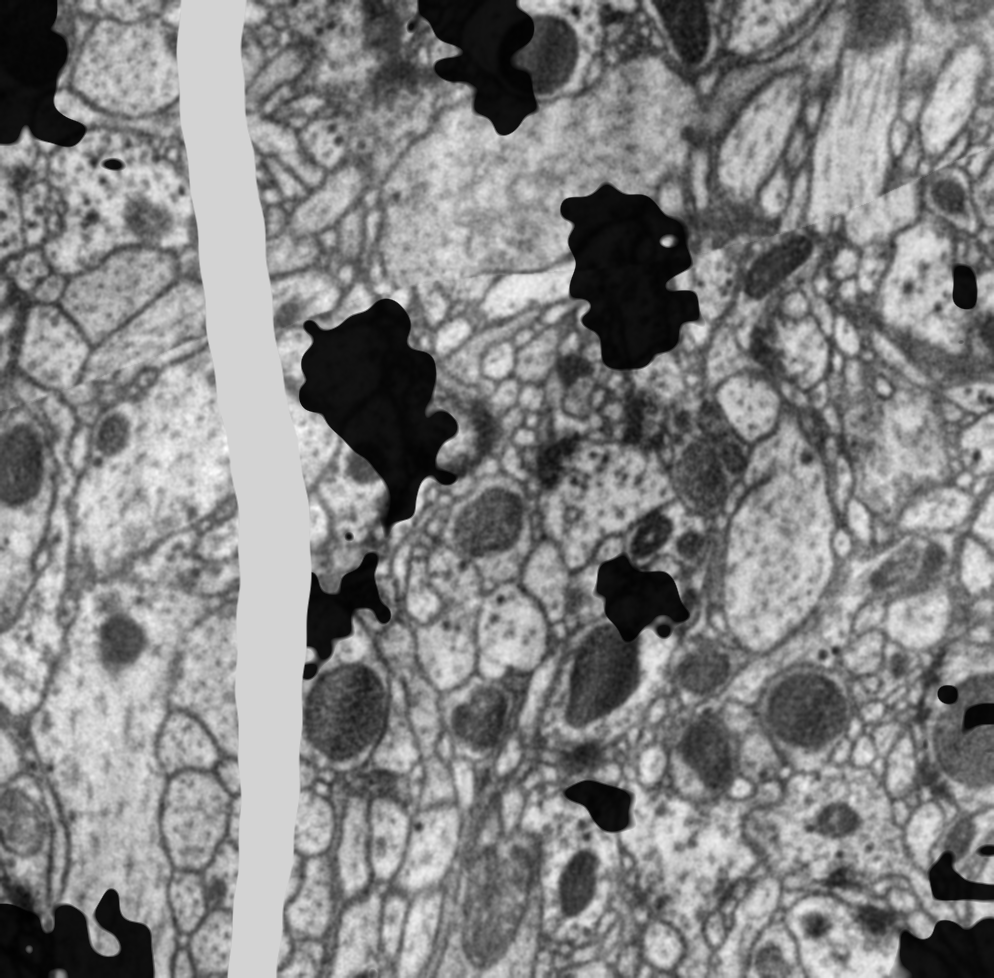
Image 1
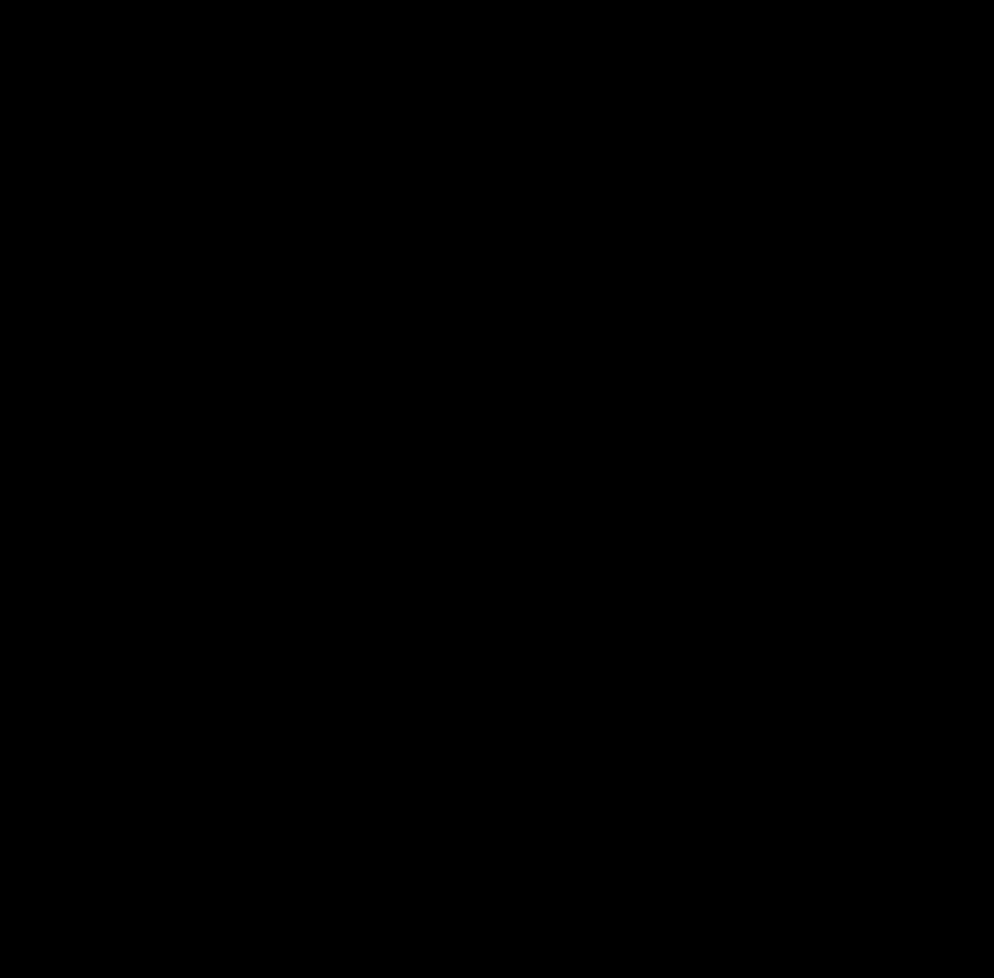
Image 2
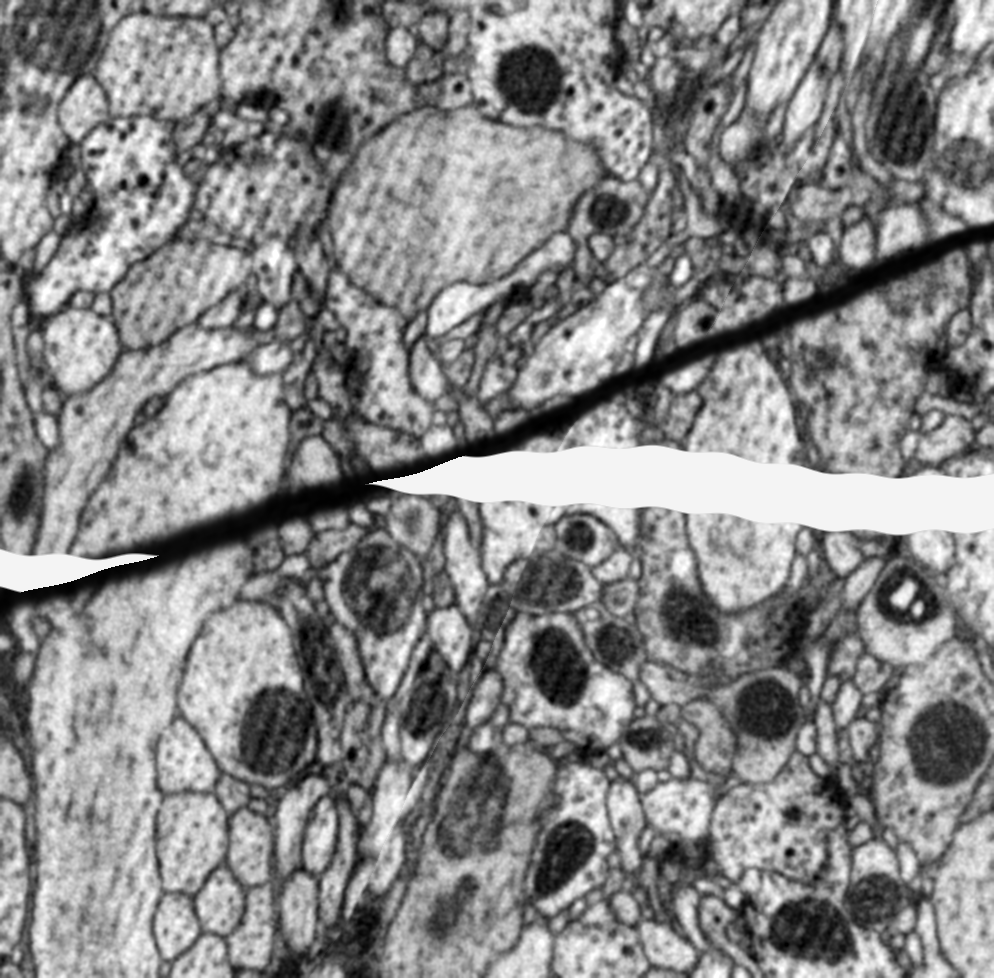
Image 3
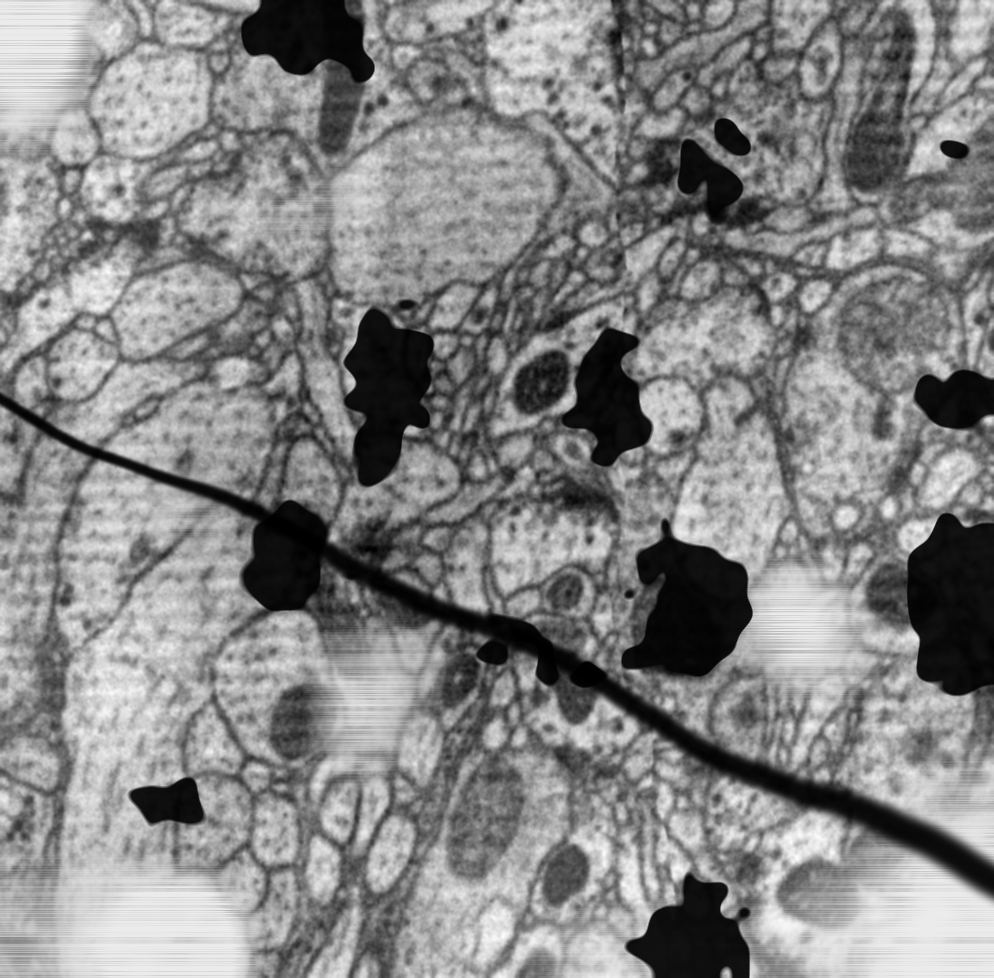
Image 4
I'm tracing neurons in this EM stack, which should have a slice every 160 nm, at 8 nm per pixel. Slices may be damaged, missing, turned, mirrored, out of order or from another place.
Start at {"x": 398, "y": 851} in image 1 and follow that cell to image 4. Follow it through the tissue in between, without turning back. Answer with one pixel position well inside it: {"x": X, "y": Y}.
{"x": 338, "y": 818}

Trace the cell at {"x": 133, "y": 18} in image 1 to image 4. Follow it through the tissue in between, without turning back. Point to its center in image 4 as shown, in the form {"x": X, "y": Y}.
{"x": 177, "y": 24}

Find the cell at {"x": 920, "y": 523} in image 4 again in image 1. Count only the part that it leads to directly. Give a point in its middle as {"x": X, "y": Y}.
{"x": 977, "y": 569}

